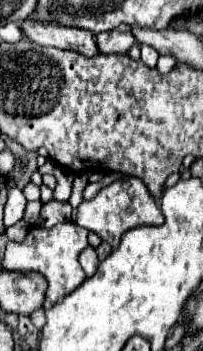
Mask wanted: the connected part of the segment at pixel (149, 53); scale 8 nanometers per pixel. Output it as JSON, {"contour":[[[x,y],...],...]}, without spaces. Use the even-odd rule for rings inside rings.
{"contour":[[[142,44],[140,46],[140,50],[142,50],[142,62],[146,64],[146,66],[150,66],[150,68],[154,68],[156,66],[156,60],[158,60],[158,52],[152,48],[152,46],[148,46],[148,44]]]}

